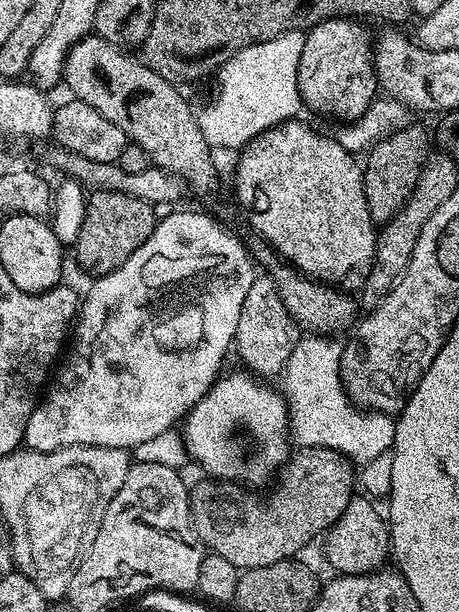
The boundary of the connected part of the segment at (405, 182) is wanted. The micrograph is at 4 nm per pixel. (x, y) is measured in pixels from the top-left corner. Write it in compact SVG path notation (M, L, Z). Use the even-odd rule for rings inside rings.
M405 123L403 128L392 133L373 145L369 151L368 162L364 164L363 188L366 190L366 202L372 223L383 226L404 208L421 177L421 170L427 160L428 132L420 124Z

